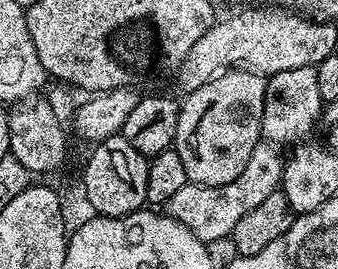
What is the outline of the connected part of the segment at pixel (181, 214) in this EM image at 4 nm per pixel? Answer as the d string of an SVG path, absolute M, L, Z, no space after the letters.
M259 142L252 150L252 158L248 158L248 166L244 166L244 170L240 170L240 174L224 186L200 186L187 182L180 186L178 193L168 198L164 206L165 215L188 226L188 230L192 230L192 234L196 234L196 238L201 240L213 242L222 240L225 236L227 239L233 233L236 222L240 222L240 218L244 218L248 210L260 206L260 202L268 198L268 194L279 191L284 156L277 151L281 152L273 143Z

